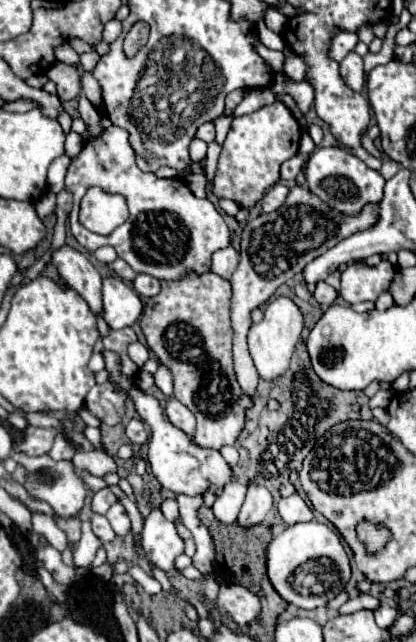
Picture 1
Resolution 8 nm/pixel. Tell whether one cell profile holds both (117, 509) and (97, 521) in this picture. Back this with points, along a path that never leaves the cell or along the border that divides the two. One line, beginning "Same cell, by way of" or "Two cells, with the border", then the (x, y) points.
Two cells, with the border (106, 515), (108, 522), (110, 522), (112, 528), (114, 529), (114, 532), (117, 535)

